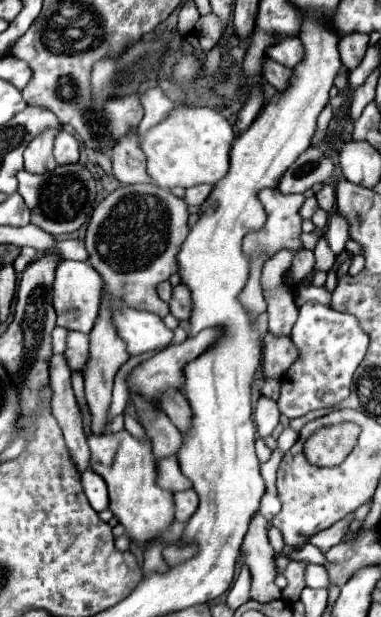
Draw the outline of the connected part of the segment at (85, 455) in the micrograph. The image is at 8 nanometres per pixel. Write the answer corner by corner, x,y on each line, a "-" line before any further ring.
54,354
50,360
50,386
52,386
52,412
58,420
66,446
78,470
84,472
90,462
90,448
82,432
82,414
72,392
72,370
64,354

